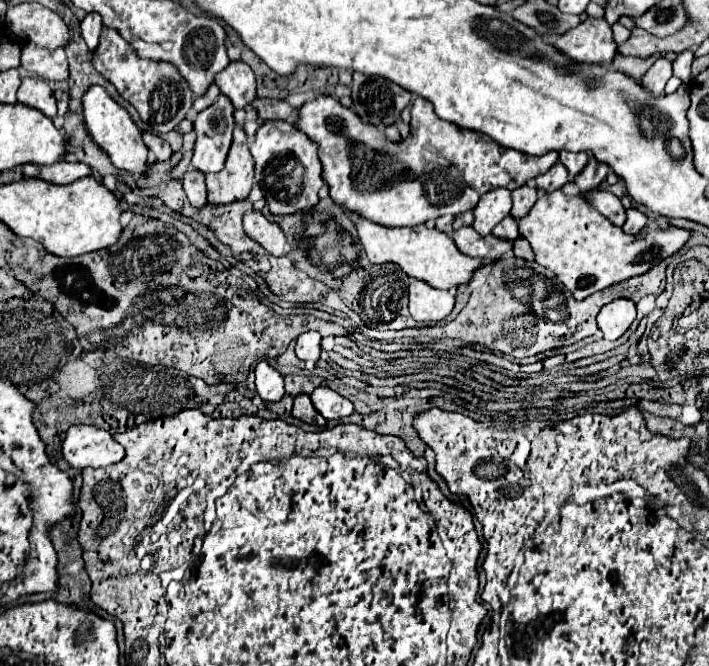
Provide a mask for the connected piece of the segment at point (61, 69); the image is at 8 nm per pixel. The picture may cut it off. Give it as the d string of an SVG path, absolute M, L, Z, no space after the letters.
M28 43L22 45L22 67L32 71L34 75L50 81L64 81L68 79L68 61L64 47L58 47L50 51L48 47L34 47Z

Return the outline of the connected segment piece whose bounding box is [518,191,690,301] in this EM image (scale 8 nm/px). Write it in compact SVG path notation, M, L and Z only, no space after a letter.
M562 191L544 193L532 211L518 221L518 227L520 237L524 237L534 249L534 261L550 269L564 287L572 291L576 301L634 275L646 273L662 259L674 255L690 239L690 231L678 227L662 231L654 221L646 225L642 233L626 235L602 213L594 211L584 197L568 197Z

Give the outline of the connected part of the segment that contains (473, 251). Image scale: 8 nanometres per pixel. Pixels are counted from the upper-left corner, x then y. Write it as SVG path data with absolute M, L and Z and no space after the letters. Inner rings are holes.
M462 227L454 231L454 243L468 257L488 257L492 261L512 249L512 241L504 241L494 235L482 237L472 227Z

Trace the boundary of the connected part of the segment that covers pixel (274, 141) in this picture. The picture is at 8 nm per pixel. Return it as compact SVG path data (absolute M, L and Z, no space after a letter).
M266 121L256 131L250 153L256 161L256 183L260 185L272 215L292 215L318 205L318 191L324 185L318 147L294 125Z

